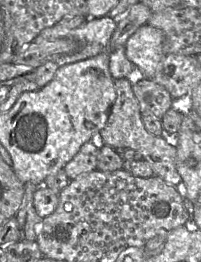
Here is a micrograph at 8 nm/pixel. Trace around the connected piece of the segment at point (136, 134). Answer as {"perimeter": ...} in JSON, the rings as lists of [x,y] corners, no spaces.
{"perimeter":[[[128,78],[116,79],[114,85],[116,100],[111,107],[106,125],[99,131],[103,143],[113,149],[131,148],[136,150],[150,164],[156,176],[181,190],[182,178],[176,169],[177,150],[173,145],[173,136],[166,140],[162,136],[154,136],[146,130],[138,101],[132,90],[132,83]]]}

